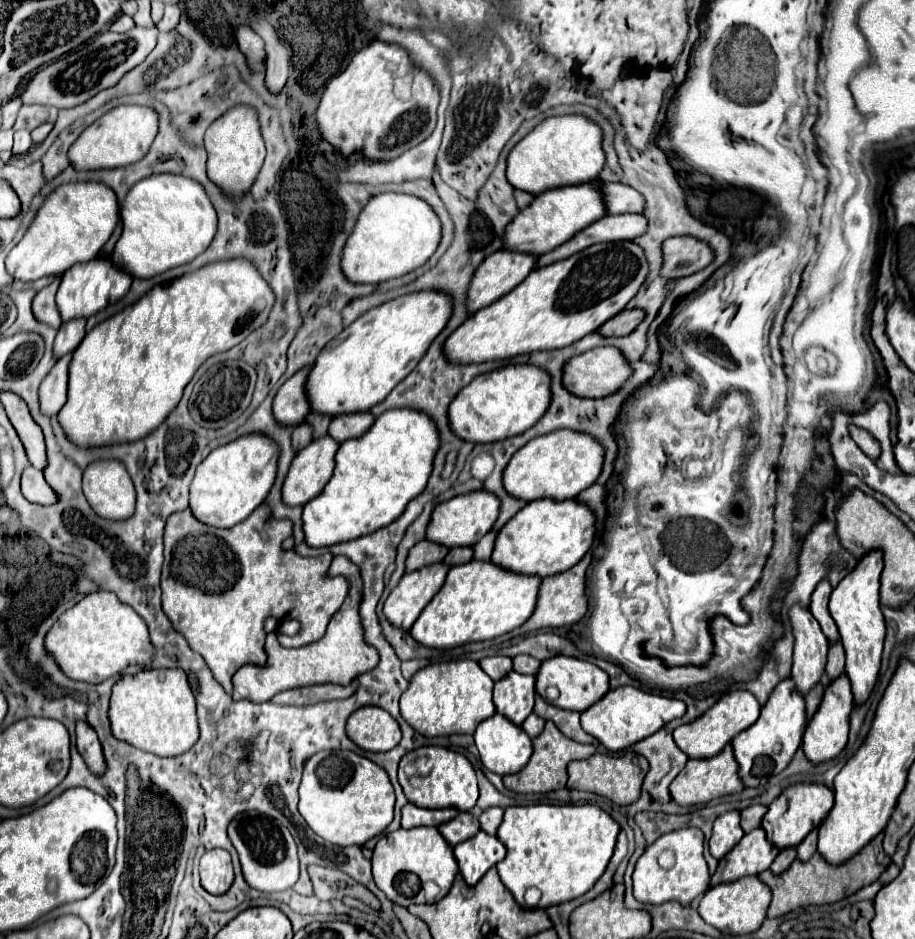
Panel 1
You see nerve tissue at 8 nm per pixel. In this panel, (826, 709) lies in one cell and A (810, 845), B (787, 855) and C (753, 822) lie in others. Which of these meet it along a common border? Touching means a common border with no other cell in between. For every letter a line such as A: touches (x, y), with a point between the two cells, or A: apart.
A: apart
B: apart
C: apart

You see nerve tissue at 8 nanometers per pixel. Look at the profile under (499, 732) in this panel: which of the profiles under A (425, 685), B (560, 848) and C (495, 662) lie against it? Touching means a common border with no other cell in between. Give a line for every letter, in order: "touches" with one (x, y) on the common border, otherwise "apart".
A: touches (481, 721)
B: apart
C: apart

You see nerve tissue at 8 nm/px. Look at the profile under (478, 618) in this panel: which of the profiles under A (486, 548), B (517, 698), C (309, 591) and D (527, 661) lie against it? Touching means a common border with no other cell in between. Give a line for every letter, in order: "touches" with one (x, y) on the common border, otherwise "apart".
A: touches (481, 559)
B: apart
C: apart
D: apart

